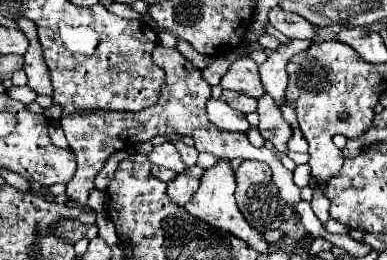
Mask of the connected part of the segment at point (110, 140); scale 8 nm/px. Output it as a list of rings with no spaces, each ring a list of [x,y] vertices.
[[[156,45],[152,51],[152,61],[164,67],[166,71],[166,83],[160,93],[160,103],[156,103],[150,109],[142,111],[84,111],[74,115],[62,117],[62,129],[66,133],[66,139],[70,143],[70,149],[76,153],[78,169],[72,177],[72,181],[66,185],[66,197],[72,201],[78,201],[86,205],[88,193],[94,187],[94,177],[104,167],[106,159],[124,147],[150,141],[156,135],[168,135],[168,133],[182,133],[190,135],[196,143],[198,151],[212,153],[216,157],[228,157],[228,159],[258,159],[266,163],[272,169],[272,181],[280,189],[280,195],[288,201],[290,207],[298,205],[300,199],[300,187],[292,179],[292,171],[288,171],[280,157],[266,149],[266,147],[254,147],[246,135],[242,133],[226,133],[220,131],[212,121],[206,117],[206,101],[210,99],[210,85],[204,81],[200,69],[196,69],[186,57],[182,57],[176,49],[166,49],[162,45]]]

